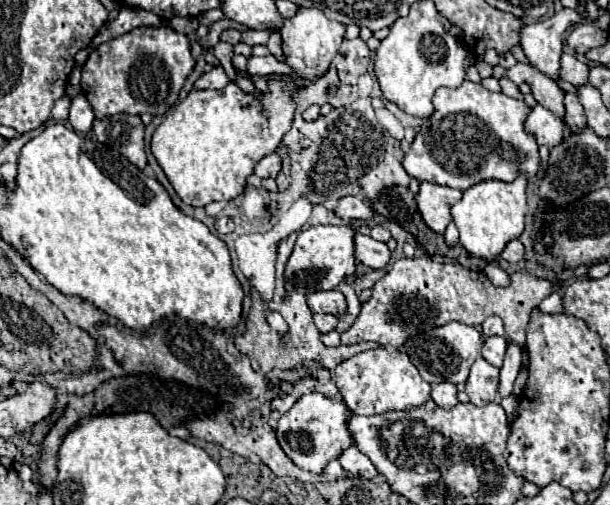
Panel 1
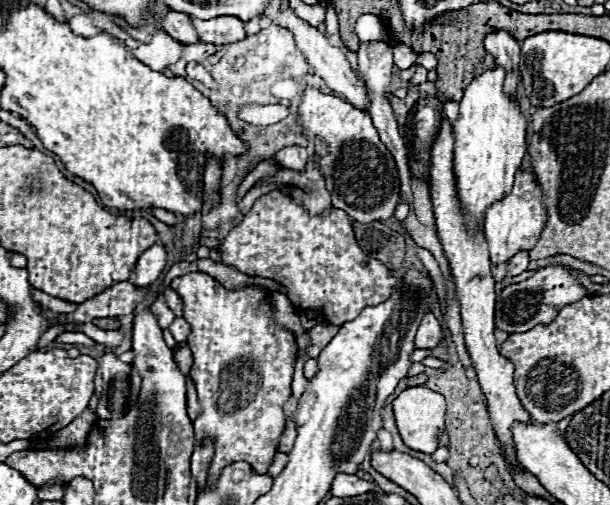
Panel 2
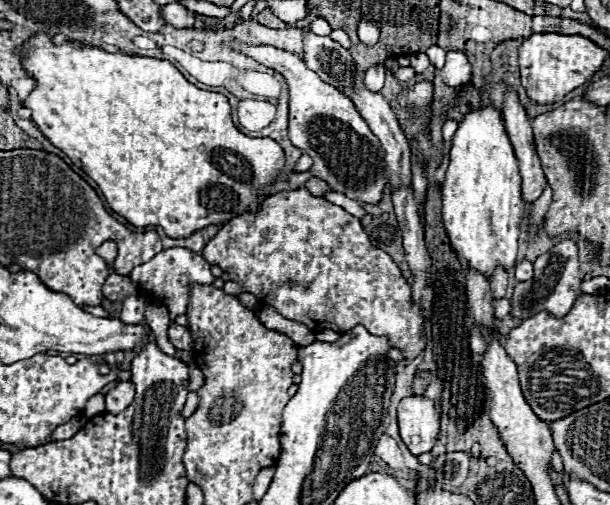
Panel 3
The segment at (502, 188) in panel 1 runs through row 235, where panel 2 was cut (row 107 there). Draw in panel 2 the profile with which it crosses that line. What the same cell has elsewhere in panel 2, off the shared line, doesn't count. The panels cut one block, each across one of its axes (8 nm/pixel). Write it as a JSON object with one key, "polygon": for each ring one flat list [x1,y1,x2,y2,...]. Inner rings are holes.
{"polygon":[[502,66,476,76,464,90,460,114,454,122,454,172,468,228,480,226,486,208,510,194,514,174,526,154,526,118,522,116,518,98,510,98,502,92,504,78,506,70]]}

